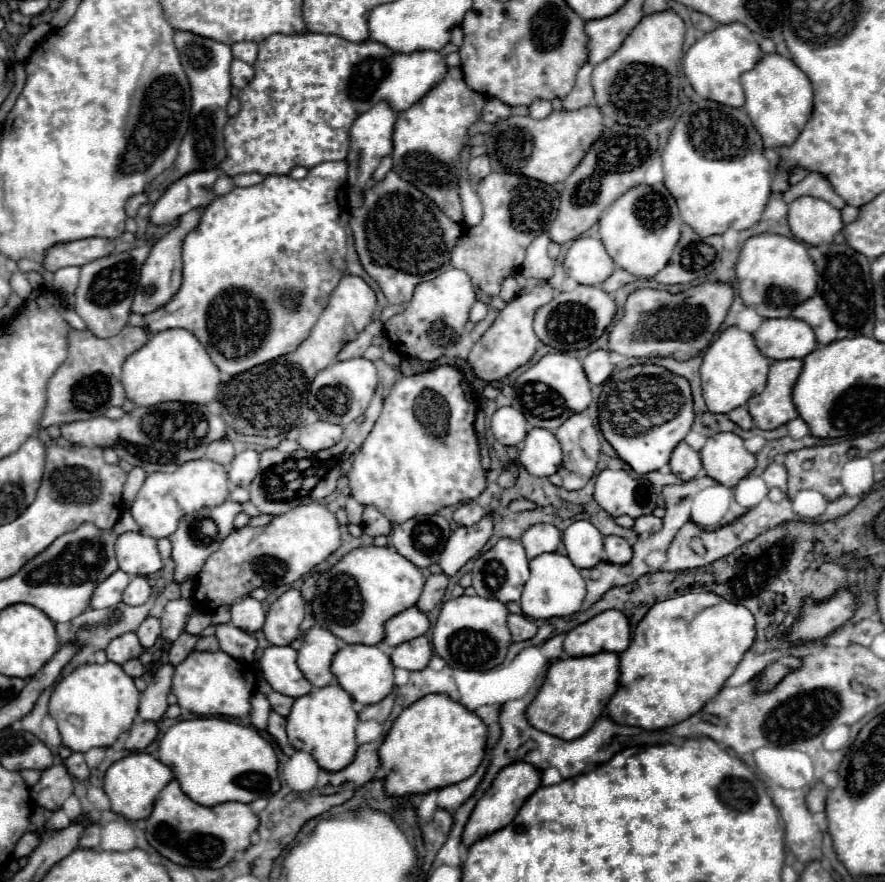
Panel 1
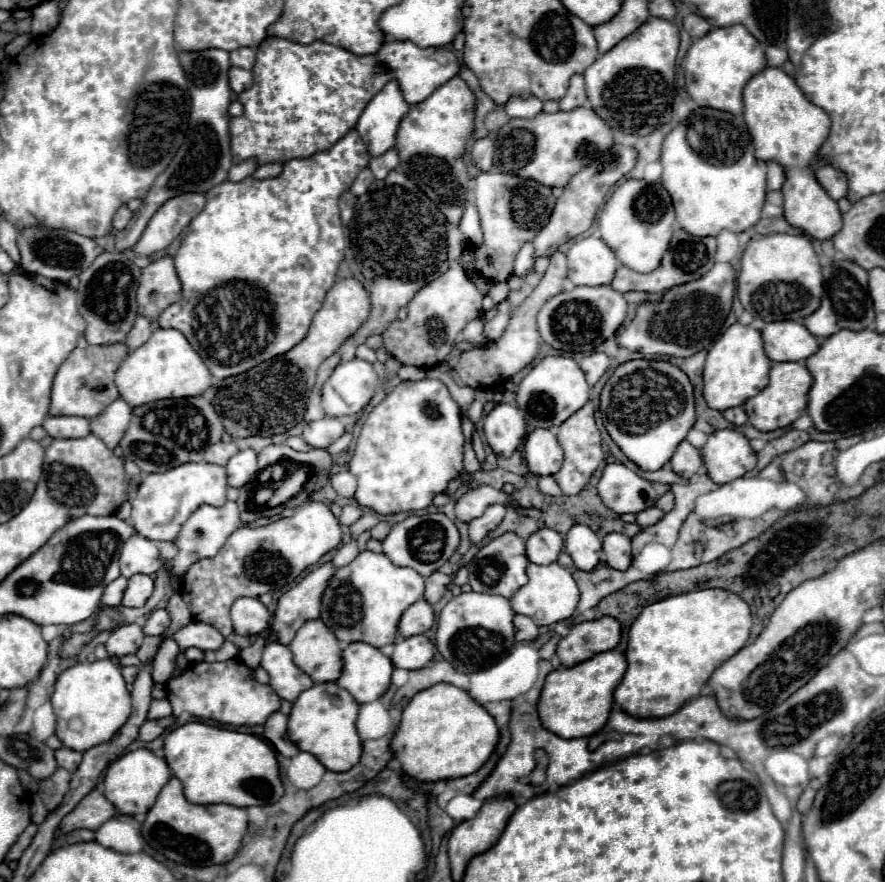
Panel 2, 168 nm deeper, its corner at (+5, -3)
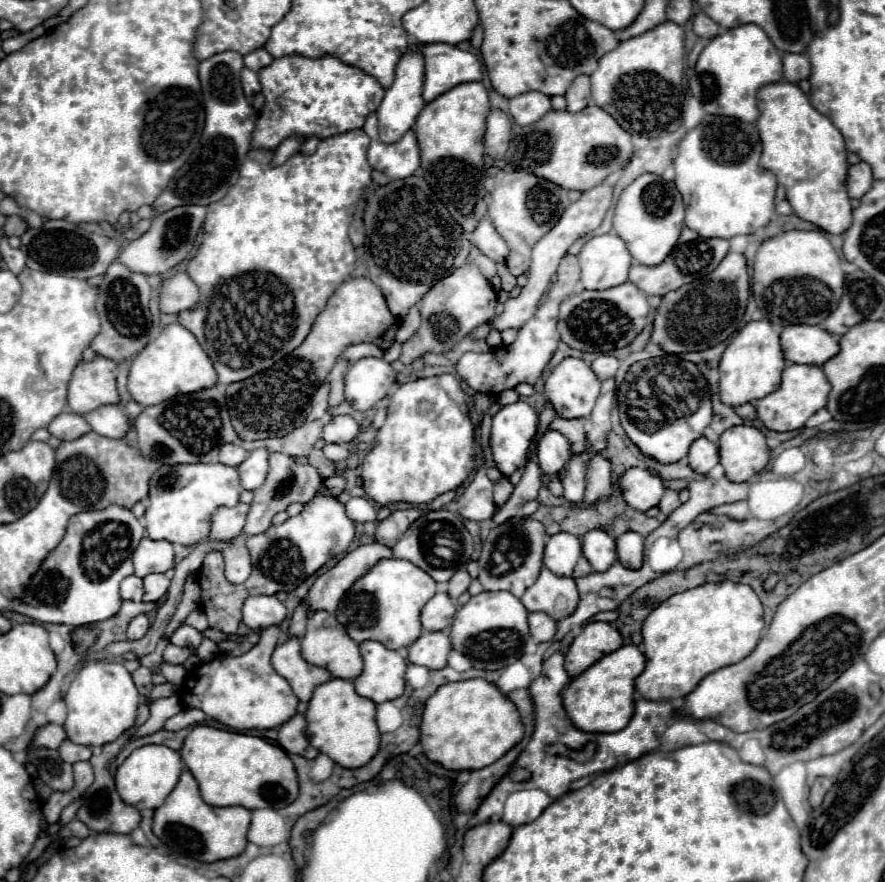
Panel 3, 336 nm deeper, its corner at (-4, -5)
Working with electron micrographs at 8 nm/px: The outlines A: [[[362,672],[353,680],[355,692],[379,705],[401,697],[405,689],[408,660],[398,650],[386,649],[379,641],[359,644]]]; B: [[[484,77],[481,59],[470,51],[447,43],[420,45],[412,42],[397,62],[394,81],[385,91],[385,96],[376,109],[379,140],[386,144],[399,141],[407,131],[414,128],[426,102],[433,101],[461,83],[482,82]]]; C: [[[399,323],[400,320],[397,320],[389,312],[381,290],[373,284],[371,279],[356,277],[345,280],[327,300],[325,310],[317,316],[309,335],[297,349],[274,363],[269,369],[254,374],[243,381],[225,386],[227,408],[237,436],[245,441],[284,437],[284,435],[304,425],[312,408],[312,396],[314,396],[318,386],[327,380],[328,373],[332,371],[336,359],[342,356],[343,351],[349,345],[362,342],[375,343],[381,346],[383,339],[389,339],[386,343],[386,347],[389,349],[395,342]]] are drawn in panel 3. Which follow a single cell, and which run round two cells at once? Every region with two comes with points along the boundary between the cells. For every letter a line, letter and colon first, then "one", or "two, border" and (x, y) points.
A: one
B: two, border (420, 45), (419, 53), (423, 60), (421, 96), (425, 102)
C: one

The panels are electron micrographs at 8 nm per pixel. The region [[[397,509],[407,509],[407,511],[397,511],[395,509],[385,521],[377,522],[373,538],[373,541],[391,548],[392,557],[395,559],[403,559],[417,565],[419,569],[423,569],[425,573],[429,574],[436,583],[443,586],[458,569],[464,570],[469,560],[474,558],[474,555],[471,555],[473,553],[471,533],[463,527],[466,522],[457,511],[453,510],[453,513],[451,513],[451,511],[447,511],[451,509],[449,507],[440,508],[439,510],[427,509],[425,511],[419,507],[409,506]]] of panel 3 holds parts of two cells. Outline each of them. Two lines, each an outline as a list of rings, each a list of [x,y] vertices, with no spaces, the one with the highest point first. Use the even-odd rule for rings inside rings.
[[[407,506],[405,508],[397,509],[407,509],[407,511],[397,511],[395,509],[385,521],[377,522],[373,541],[392,548],[393,545],[397,543],[397,540],[402,537],[407,528],[410,527],[418,517],[424,515],[423,509],[419,507]]]
[[[444,507],[439,510],[425,510],[424,515],[418,517],[391,548],[392,557],[395,559],[403,559],[413,563],[413,565],[417,565],[419,569],[423,569],[423,571],[429,574],[440,586],[443,586],[449,581],[451,576],[454,575],[458,569],[464,570],[469,560],[474,558],[474,555],[471,555],[471,553],[473,553],[473,539],[471,539],[471,533],[463,527],[463,524],[466,525],[466,522],[457,511],[453,510],[453,513],[447,511],[450,509],[449,507]]]

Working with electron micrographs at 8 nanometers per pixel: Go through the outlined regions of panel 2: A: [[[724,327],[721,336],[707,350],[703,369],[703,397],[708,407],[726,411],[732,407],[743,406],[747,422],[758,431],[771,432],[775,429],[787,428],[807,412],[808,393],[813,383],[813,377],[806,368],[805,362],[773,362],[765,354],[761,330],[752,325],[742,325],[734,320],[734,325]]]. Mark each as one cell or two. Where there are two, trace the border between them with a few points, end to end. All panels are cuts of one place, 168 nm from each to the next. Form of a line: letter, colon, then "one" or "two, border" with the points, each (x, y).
A: two, border (773, 362), (768, 371), (767, 383), (756, 394), (752, 395), (743, 406)

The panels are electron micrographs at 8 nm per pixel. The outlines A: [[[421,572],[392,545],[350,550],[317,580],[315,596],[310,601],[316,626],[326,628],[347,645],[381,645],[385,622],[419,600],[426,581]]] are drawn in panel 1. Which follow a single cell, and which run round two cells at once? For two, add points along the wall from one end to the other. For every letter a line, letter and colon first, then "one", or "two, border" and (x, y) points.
A: one

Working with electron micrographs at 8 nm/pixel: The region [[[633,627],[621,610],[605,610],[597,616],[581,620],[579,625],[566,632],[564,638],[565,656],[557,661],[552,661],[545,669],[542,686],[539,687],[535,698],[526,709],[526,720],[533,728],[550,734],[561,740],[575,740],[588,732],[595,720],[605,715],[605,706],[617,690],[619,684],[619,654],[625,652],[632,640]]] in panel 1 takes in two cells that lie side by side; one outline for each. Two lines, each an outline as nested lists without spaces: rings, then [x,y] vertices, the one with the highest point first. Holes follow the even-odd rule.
[[[605,610],[597,616],[581,620],[579,625],[566,632],[564,638],[564,653],[568,657],[591,656],[599,652],[613,652],[621,654],[630,646],[632,640],[633,627],[621,610]]]
[[[599,652],[591,656],[564,656],[545,669],[542,686],[526,709],[533,728],[561,740],[575,740],[588,732],[595,720],[605,715],[605,706],[619,684],[619,655]]]

